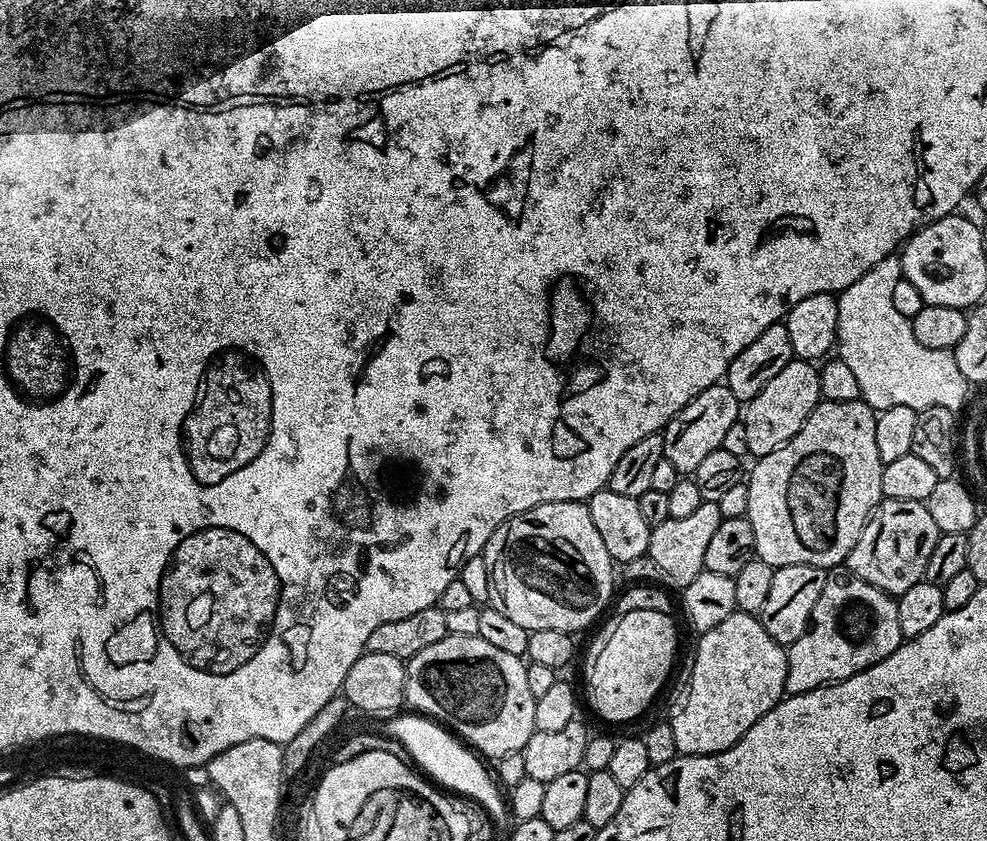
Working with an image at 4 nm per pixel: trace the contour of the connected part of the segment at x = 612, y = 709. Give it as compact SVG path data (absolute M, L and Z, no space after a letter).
M630 610L615 617L616 625L608 632L608 637L600 644L592 669L588 672L588 704L604 720L612 724L624 724L635 716L640 716L652 704L652 699L660 692L660 687L672 672L676 660L676 624L672 616L658 614L658 610Z

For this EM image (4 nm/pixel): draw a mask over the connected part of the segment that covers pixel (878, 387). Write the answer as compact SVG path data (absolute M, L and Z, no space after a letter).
M893 254L882 258L878 266L870 266L858 282L839 293L838 359L850 366L858 381L860 399L877 413L890 406L910 406L914 409L946 406L959 413L968 400L970 385L958 370L955 351L930 350L914 338L911 319L898 314L894 306L894 286L902 279L900 257Z

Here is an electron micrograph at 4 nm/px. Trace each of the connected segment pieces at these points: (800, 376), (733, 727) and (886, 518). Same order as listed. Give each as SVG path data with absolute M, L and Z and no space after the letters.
M793 358L785 368L742 408L742 423L746 426L746 446L753 457L759 458L781 448L787 440L794 438L798 430L810 418L822 397L820 395L820 373L815 363Z
M739 610L730 614L726 622L718 622L710 631L703 633L696 644L696 657L692 660L692 677L688 680L688 697L680 713L670 720L674 730L677 753L685 756L709 756L732 748L775 704L785 695L784 683L788 669L788 654L785 645L774 642L760 625L755 615Z
M881 499L880 503L876 505L876 511L868 517L868 524L862 530L854 550L850 550L846 561L847 571L851 575L878 586L889 596L895 598L906 590L910 590L910 586L914 586L924 579L926 562L930 562L930 554L934 551L934 542L938 542L940 534L938 526L934 526L934 518L930 518L927 503Z

